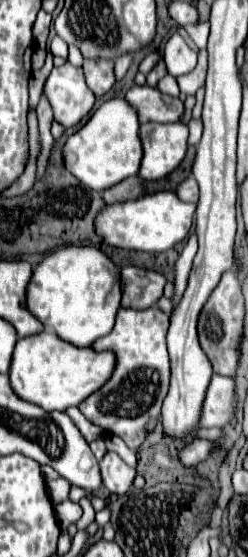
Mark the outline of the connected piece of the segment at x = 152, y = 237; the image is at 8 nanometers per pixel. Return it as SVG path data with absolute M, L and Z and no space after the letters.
M154 192L136 200L104 206L94 218L94 232L108 246L140 252L166 252L188 236L194 222L194 212L196 204L182 204L174 192Z

